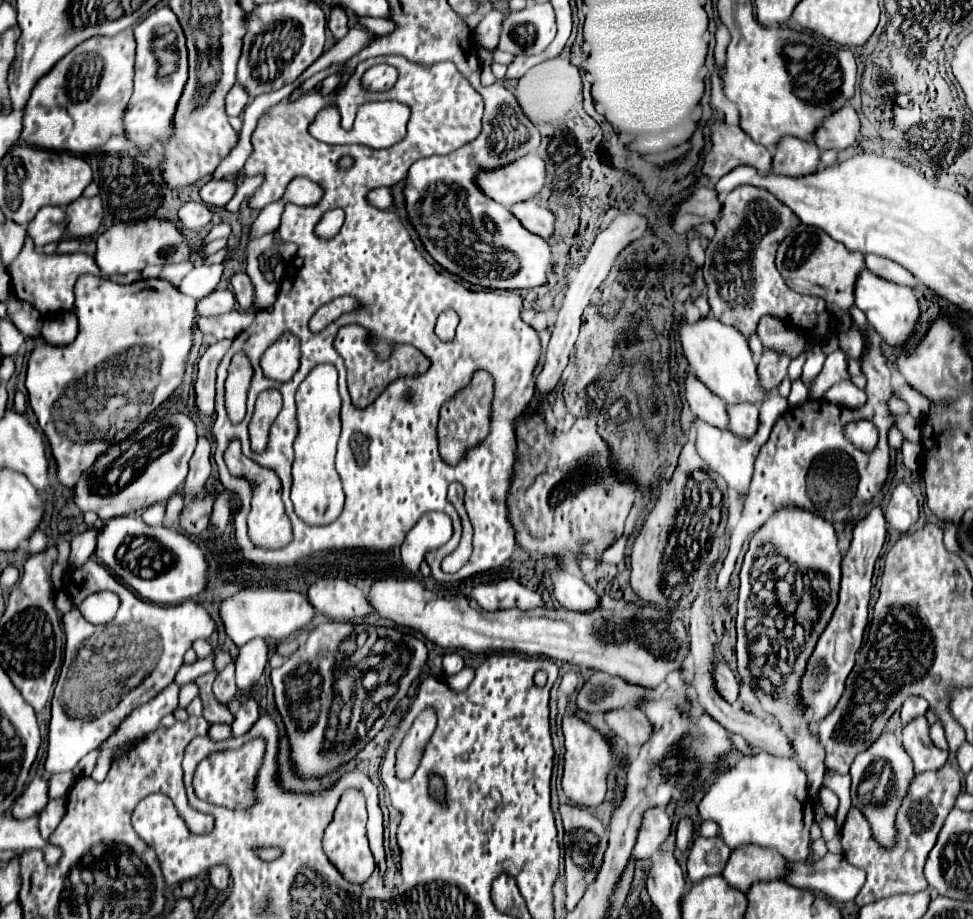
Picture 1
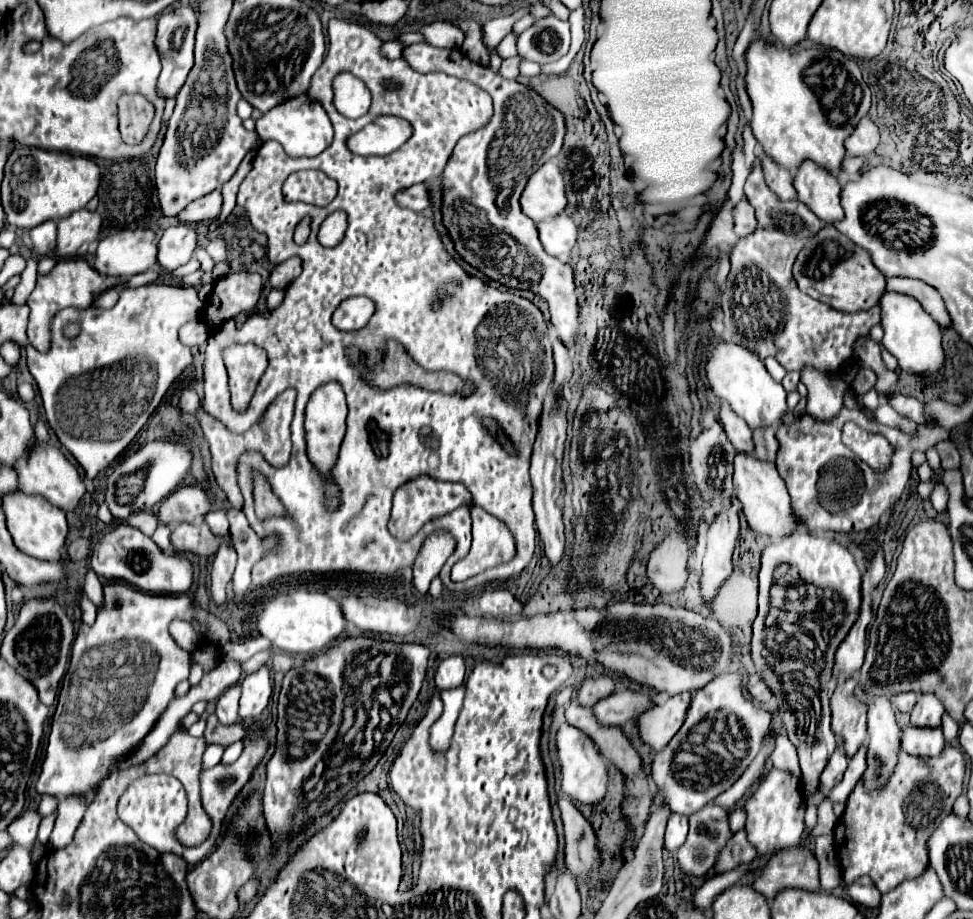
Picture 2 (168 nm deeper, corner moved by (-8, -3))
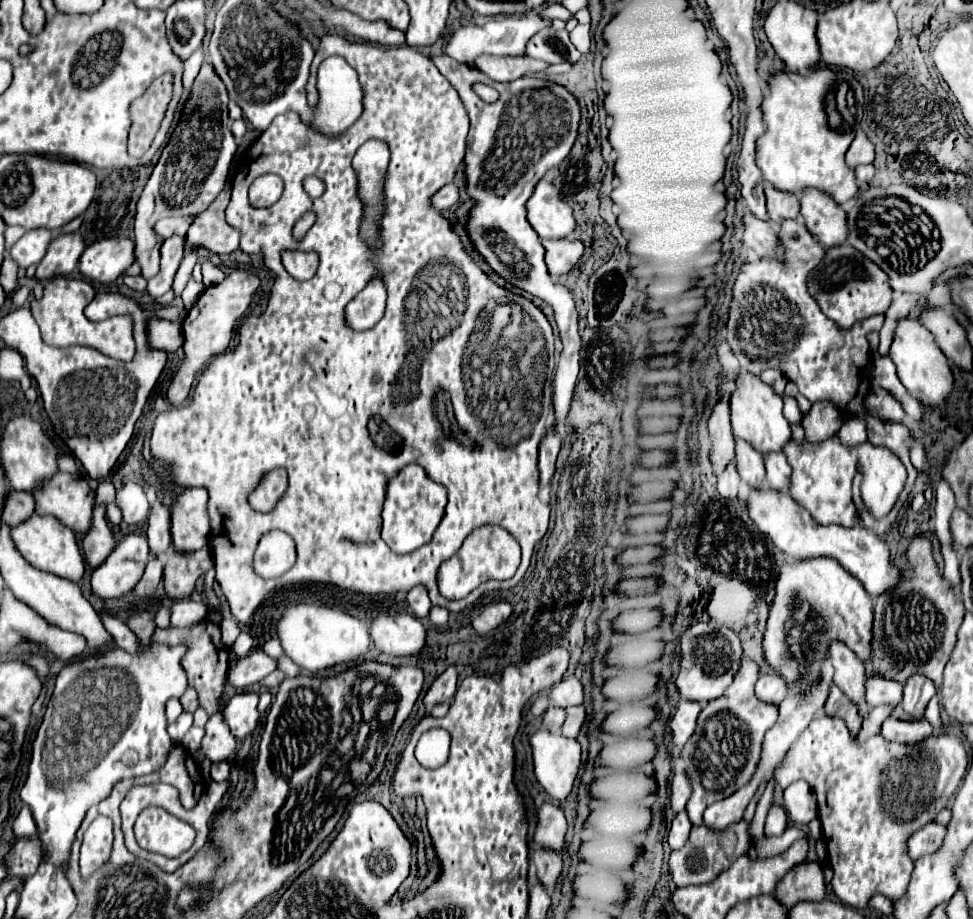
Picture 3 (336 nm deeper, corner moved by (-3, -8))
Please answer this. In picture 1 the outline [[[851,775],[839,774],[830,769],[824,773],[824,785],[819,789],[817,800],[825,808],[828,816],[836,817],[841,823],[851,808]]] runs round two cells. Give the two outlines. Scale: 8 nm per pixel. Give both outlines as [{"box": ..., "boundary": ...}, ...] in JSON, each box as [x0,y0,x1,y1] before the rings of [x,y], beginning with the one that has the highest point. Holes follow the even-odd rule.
[{"box":[824,769,851,823],"boundary":[[[830,769],[824,773],[824,787],[831,789],[839,798],[839,806],[836,812],[836,821],[841,823],[846,819],[846,814],[851,808],[850,802],[851,775],[839,774]]]},{"box":[817,787,839,817],"boundary":[[[822,787],[819,789],[817,800],[819,804],[825,808],[828,816],[836,817],[836,812],[839,806],[839,798],[831,789]]]}]

